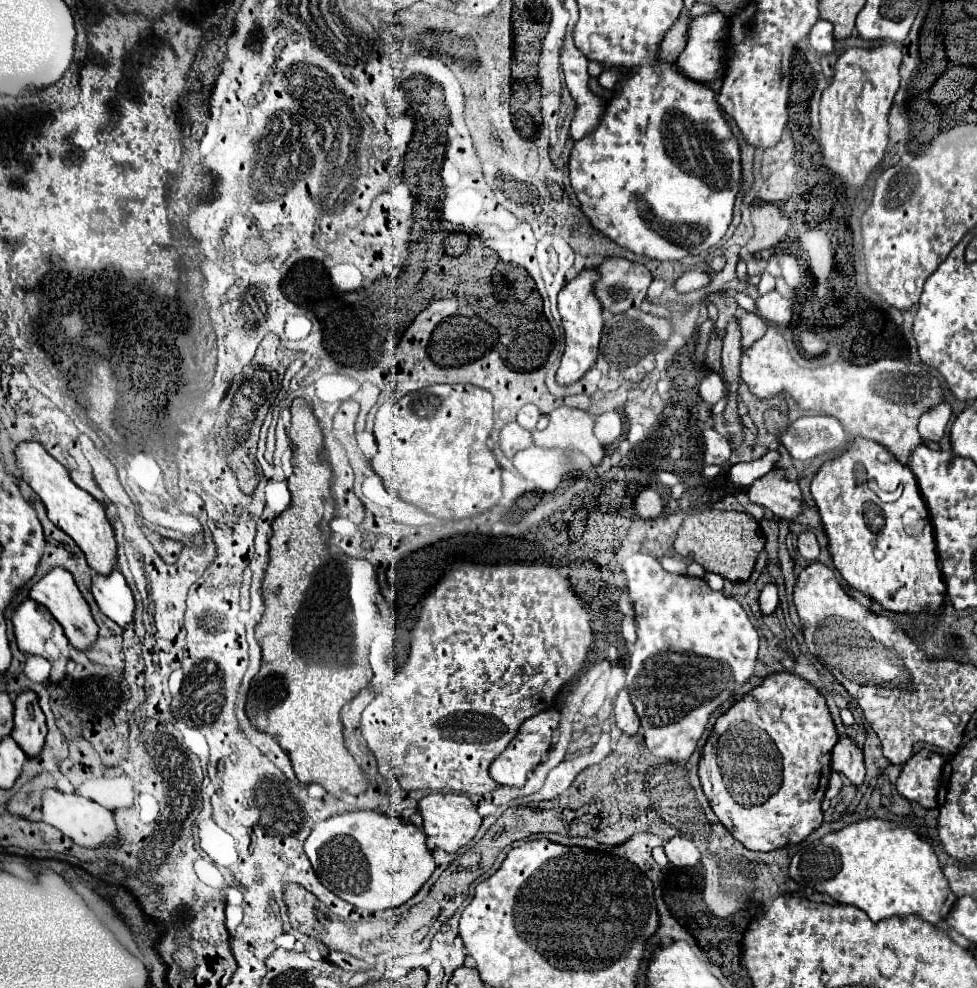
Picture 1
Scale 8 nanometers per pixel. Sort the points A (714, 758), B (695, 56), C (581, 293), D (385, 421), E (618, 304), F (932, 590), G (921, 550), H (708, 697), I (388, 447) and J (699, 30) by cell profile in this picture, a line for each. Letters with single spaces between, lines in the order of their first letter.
A
B J
C
D I
E
F G
H

